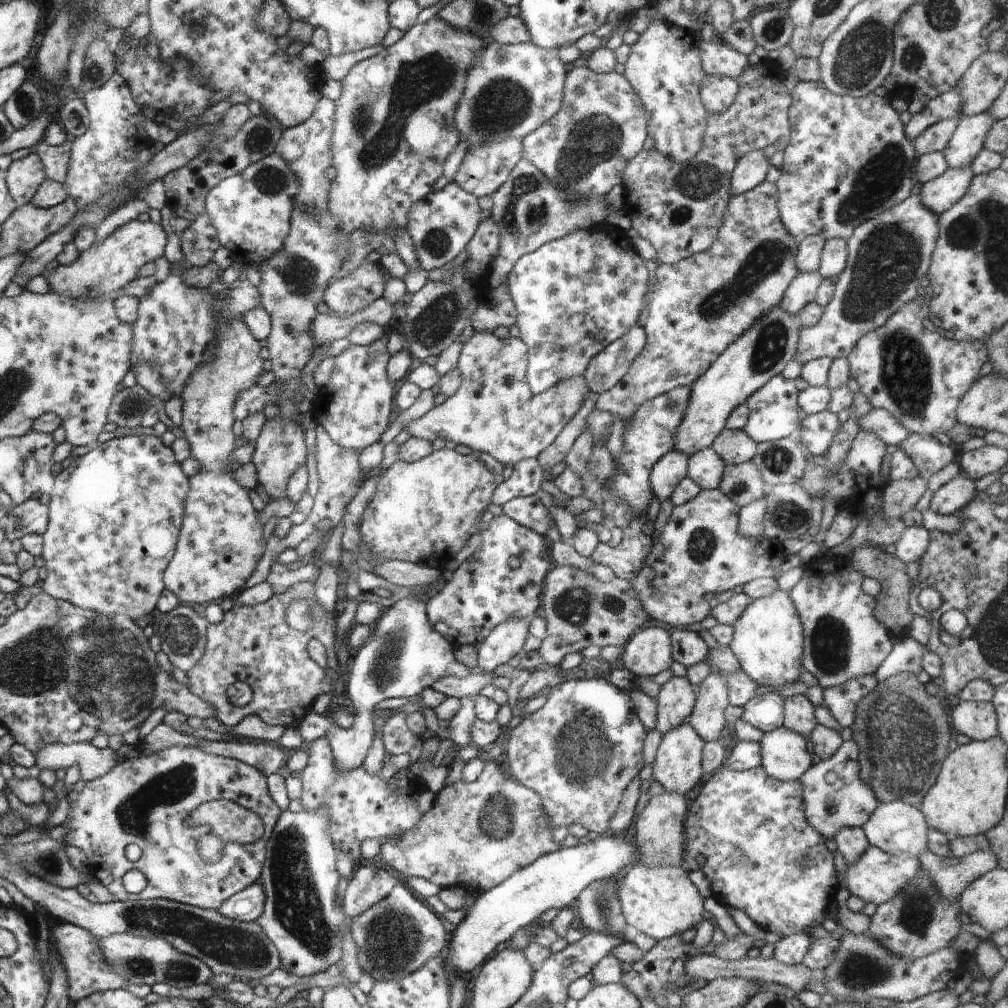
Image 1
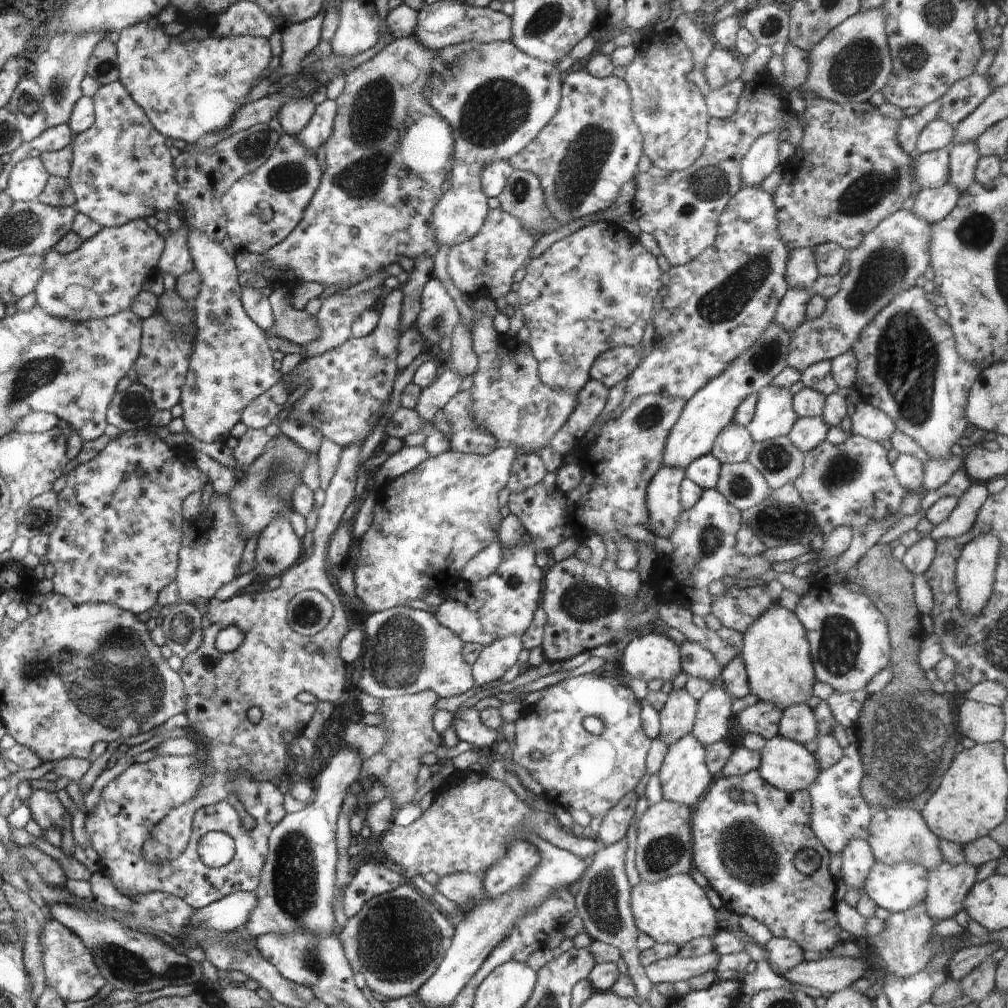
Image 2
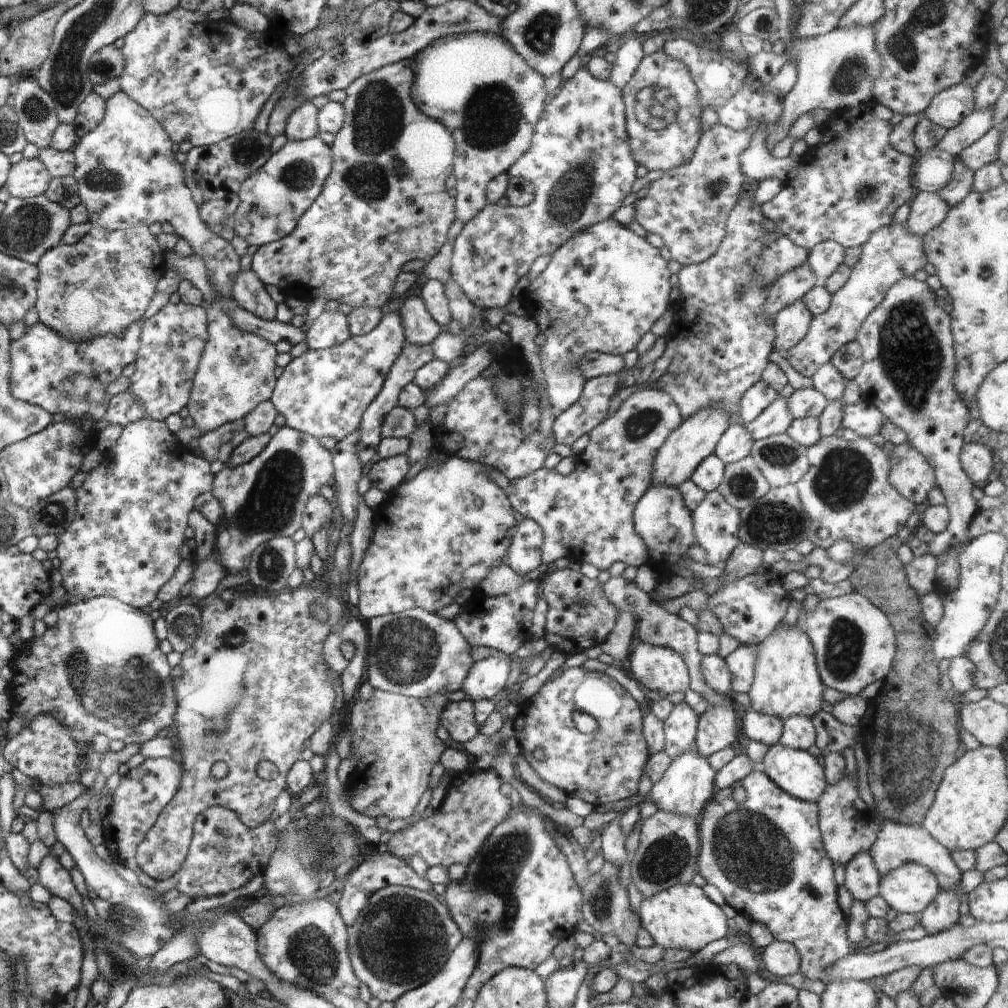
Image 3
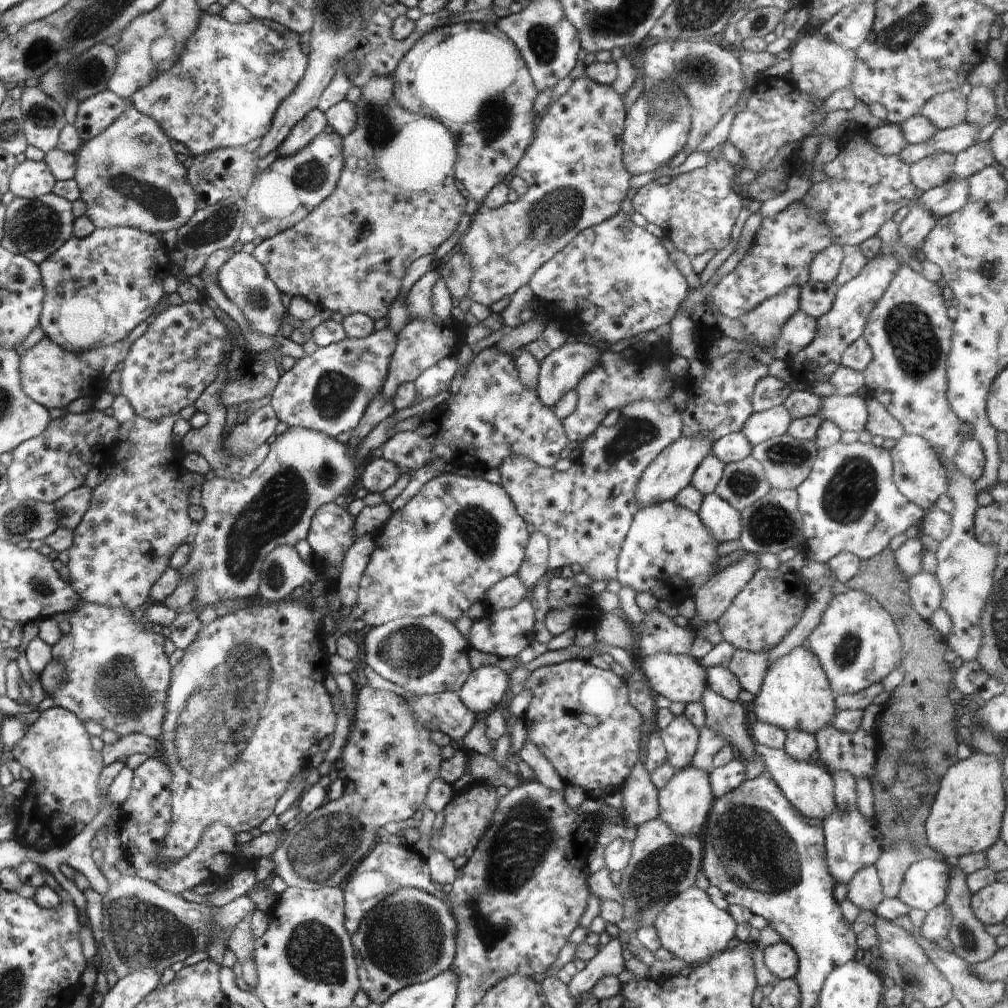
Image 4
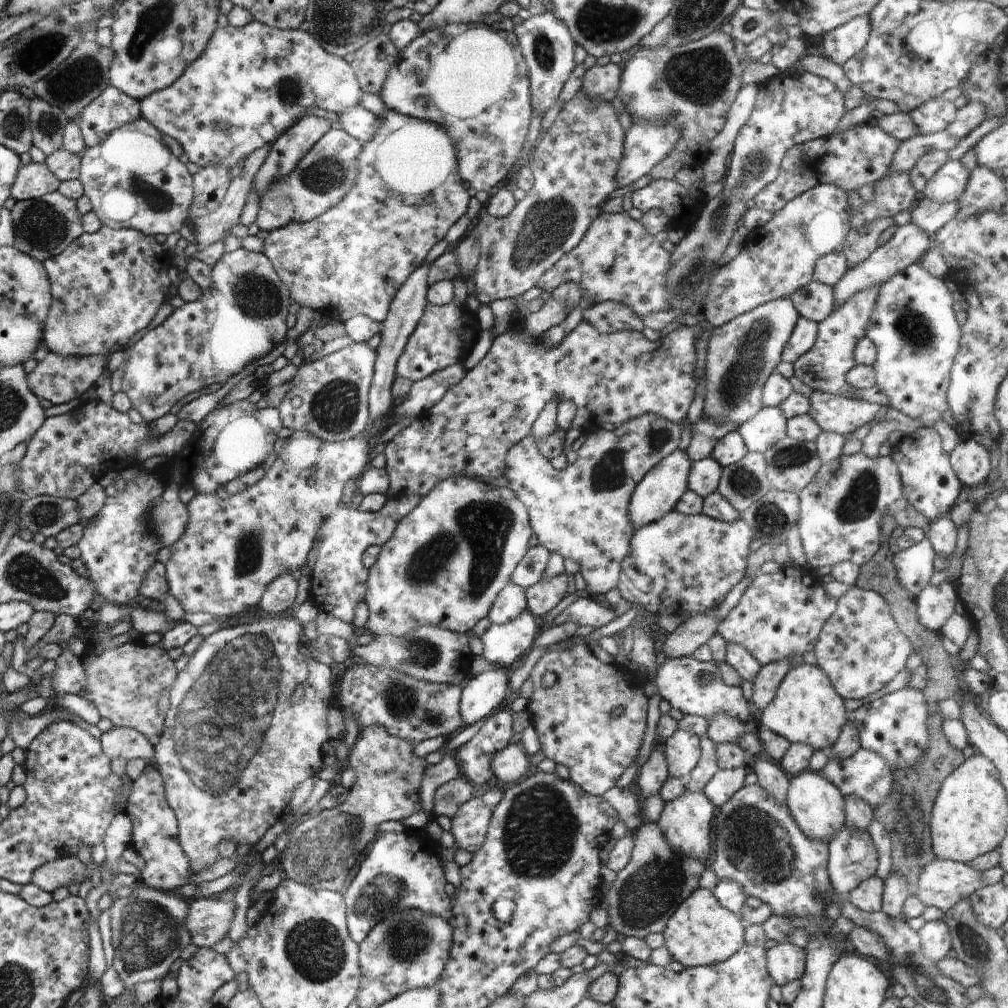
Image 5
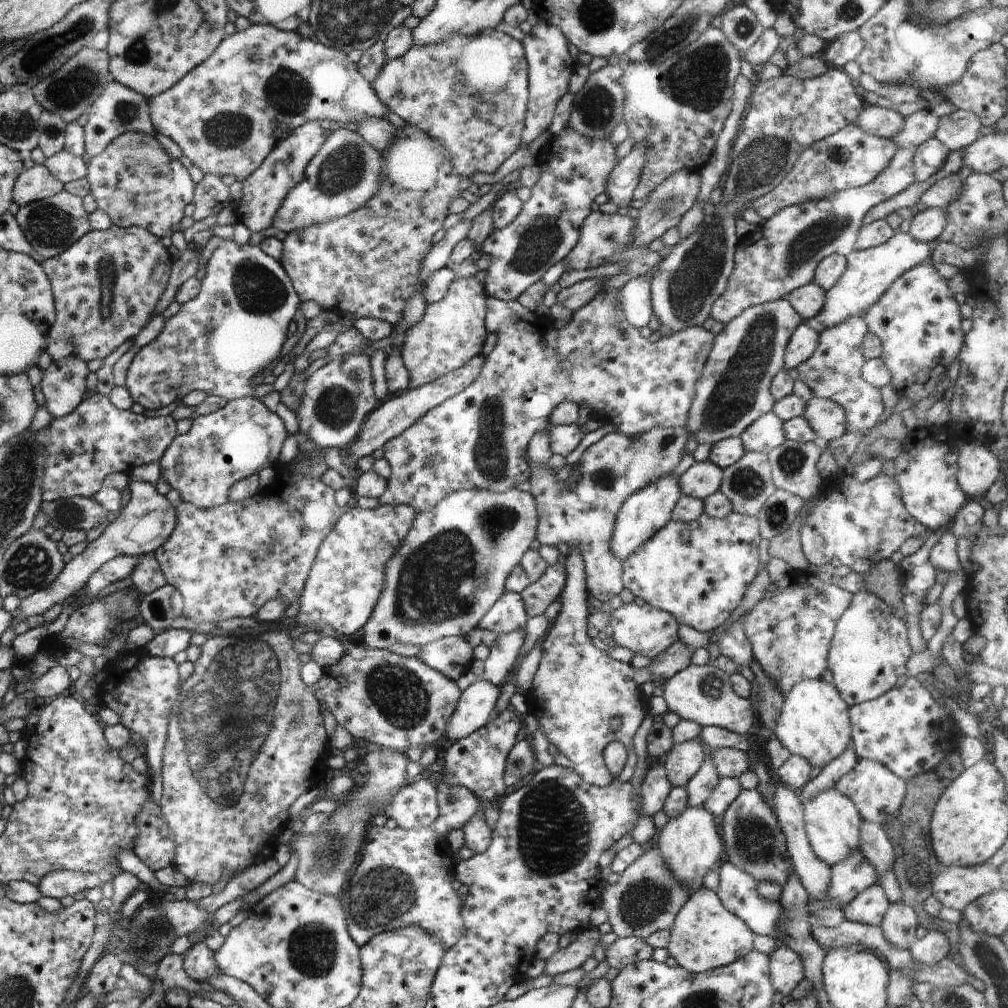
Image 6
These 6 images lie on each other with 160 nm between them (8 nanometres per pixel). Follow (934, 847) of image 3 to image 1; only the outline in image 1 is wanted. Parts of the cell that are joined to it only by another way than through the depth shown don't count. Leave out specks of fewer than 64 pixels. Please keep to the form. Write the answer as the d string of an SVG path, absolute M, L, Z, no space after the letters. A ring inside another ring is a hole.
M901 800L880 802L863 829L870 845L891 855L910 855L918 858L930 851L927 845L929 826L925 816L917 807Z

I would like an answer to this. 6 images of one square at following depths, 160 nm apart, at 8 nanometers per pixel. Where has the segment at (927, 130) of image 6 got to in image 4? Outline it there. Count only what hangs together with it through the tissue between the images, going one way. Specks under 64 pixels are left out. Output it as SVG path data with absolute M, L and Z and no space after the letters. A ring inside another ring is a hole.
M960 90L946 91L929 98L921 115L937 129L947 129L965 122L967 97Z

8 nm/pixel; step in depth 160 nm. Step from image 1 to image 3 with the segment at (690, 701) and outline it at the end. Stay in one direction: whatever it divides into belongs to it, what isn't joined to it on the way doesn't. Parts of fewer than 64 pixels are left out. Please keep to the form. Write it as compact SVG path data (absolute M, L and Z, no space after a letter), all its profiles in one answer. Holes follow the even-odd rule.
M685 702L673 705L663 722L665 751L672 760L693 750L698 719L699 716Z

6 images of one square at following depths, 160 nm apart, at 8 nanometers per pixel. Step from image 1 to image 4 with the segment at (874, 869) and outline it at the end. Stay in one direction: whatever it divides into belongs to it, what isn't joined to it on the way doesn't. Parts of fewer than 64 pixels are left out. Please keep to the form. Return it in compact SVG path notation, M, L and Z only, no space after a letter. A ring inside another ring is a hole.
M924 857L913 862L903 876L898 899L911 909L930 912L945 902L951 877L951 863L946 859Z

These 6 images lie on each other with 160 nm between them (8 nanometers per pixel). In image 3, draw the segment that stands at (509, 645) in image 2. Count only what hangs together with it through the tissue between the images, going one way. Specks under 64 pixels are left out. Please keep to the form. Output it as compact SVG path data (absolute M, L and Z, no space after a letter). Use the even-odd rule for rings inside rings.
M502 654L473 661L461 690L468 694L472 701L499 700L512 669L509 658L510 656Z

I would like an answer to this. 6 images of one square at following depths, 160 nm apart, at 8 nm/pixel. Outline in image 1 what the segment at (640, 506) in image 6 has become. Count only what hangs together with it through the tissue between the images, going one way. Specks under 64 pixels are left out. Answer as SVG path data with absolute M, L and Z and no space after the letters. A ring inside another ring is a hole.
M774 307L763 314L742 336L738 337L692 384L688 406L686 407L682 422L675 432L673 448L688 456L699 450L712 446L714 439L725 429L726 421L731 412L745 400L762 388L773 376L779 375L786 364L794 358L799 339L799 323L797 318L785 311L782 307Z

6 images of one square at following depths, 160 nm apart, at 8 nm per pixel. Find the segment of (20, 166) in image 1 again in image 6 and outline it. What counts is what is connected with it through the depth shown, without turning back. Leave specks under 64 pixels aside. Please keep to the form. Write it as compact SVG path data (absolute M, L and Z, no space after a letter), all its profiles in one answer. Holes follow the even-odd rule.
M36 164L18 176L14 186L14 201L19 207L27 206L30 202L54 197L54 194L63 190L64 184L48 167Z

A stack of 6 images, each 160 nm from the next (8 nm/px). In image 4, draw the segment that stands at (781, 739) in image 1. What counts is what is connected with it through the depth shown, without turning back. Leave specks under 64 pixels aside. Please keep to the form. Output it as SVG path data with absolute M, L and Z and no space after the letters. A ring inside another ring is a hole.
M757 743L754 750L762 757L766 772L772 776L784 796L803 817L823 821L835 809L835 786L833 776L819 763L795 761L784 749L773 749Z

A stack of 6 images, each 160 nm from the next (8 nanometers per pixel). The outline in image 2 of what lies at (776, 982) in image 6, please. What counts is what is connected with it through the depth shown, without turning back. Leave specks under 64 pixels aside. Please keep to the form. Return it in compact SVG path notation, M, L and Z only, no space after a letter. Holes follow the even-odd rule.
M773 936L762 948L766 950L767 961L777 975L785 975L805 960L801 946L786 937Z

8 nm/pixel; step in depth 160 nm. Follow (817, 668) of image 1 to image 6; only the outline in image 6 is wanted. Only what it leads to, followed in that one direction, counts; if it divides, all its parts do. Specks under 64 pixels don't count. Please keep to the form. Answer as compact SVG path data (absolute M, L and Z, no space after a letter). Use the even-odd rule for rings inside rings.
M858 590L852 594L850 606L836 622L826 658L832 684L850 708L873 701L894 689L900 676L906 673L906 664L912 654L904 620L894 616L891 609L869 590Z

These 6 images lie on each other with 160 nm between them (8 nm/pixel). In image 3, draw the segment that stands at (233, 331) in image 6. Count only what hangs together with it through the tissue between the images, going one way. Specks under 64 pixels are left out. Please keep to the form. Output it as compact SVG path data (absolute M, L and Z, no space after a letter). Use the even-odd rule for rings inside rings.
M252 270L238 271L231 282L231 298L244 310L259 316L261 319L276 319L277 304L266 291L265 284ZM180 301L177 304L165 304L154 316L144 320L141 333L141 348L135 361L136 370L129 377L129 390L142 405L146 416L166 421L170 416L176 414L187 406L193 385L193 378L198 370L198 365L206 346L208 338L207 316L202 305L191 305Z

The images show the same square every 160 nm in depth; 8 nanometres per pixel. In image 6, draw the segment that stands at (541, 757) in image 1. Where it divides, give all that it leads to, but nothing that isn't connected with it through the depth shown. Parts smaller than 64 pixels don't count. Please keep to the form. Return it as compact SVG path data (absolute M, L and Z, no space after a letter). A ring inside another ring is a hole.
M569 547L570 554L562 560L567 571L566 586L559 597L562 608L541 641L542 659L525 700L530 705L529 713L538 720L539 728L546 733L547 740L573 762L572 768L582 781L606 787L614 780L604 762L604 750L610 742L622 742L628 758L616 779L622 783L632 779L638 762L633 738L648 715L650 698L634 682L631 664L613 660L598 650L588 636L590 602L587 601L584 562L579 548ZM618 716L621 716L622 724L612 730L610 720Z

